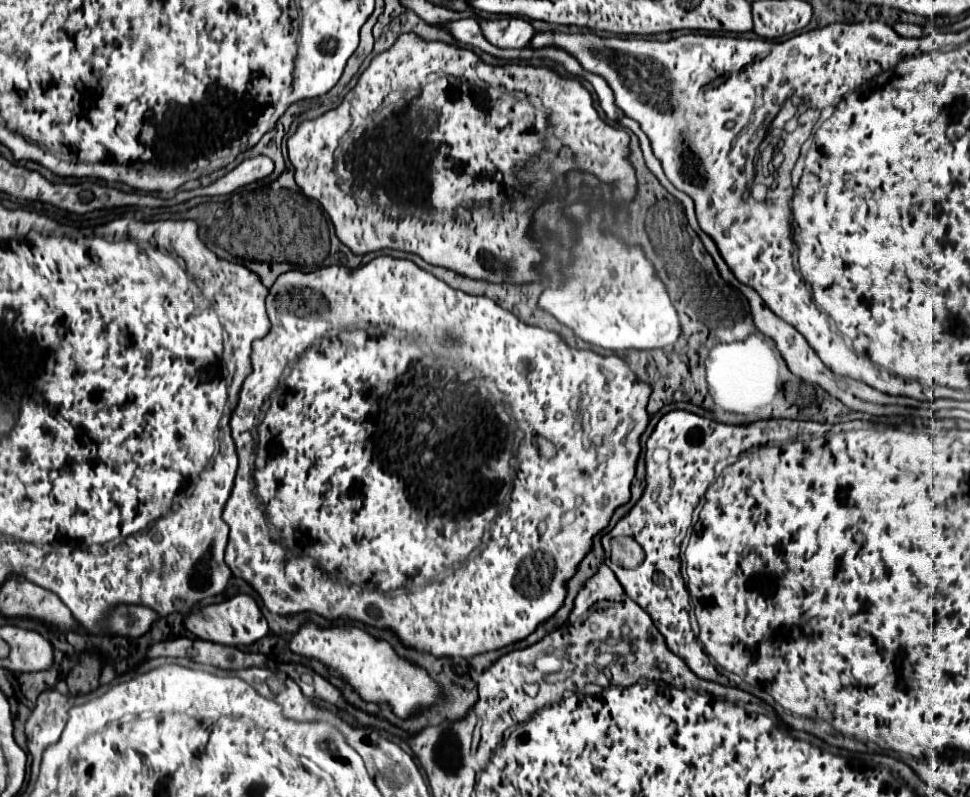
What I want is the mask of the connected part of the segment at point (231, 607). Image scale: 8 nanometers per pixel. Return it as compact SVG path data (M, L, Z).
M236 595L236 597L216 603L216 605L190 609L188 615L184 617L182 625L186 631L194 633L198 639L214 641L214 643L222 643L222 645L232 645L232 647L250 645L250 643L262 639L270 631L264 615L260 613L258 603L250 595Z

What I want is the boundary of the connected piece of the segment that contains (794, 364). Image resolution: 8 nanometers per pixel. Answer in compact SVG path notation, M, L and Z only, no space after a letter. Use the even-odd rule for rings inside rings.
M702 233L702 243L704 243L704 247L706 247L706 251L712 255L712 259L714 259L714 263L716 263L716 267L718 267L718 271L720 271L720 275L722 277L726 277L726 281L732 285L732 287L736 287L746 299L748 299L748 303L750 303L750 313L752 313L752 321L754 321L754 325L756 325L756 329L762 333L762 335L766 335L766 337L770 337L772 341L774 341L774 345L776 345L776 349L778 349L778 353L782 355L782 359L786 361L786 365L788 365L788 369L796 375L796 377L800 377L802 381L806 381L806 353L812 353L812 349L810 349L810 345L806 343L806 339L792 327L792 325L788 325L786 321L782 321L780 317L776 317L762 301L760 301L760 297L758 297L758 293L754 293L750 287L746 287L746 285L742 285L742 283L738 283L738 279L734 279L732 275L730 275L730 269L726 267L726 263L722 261L722 257L720 257L720 253L718 253L718 249L714 247L714 241L708 237L708 235L704 235Z

